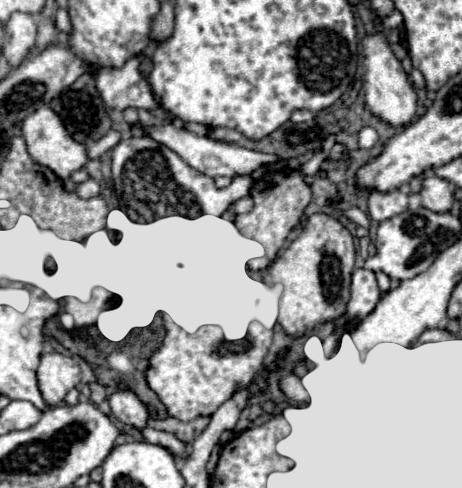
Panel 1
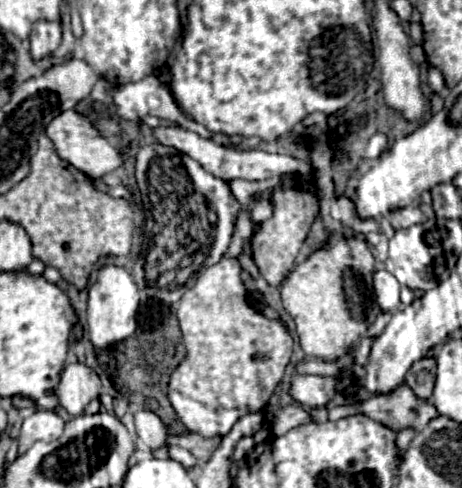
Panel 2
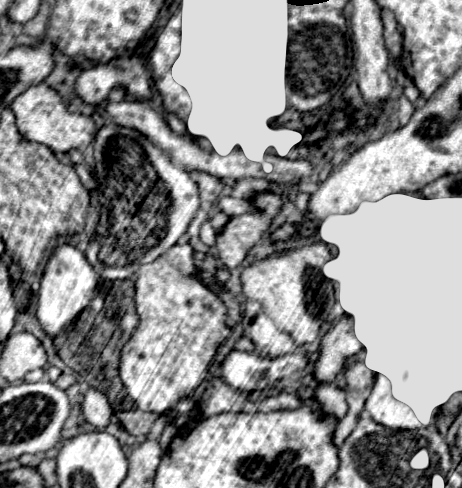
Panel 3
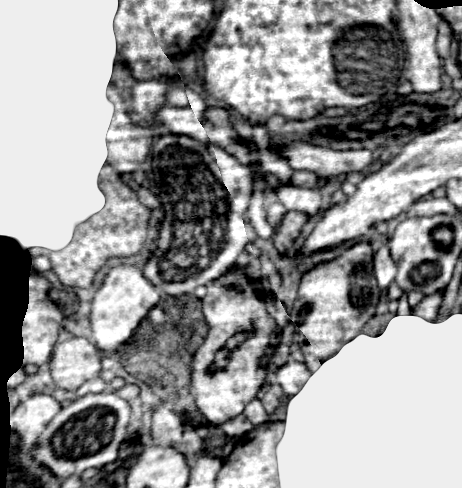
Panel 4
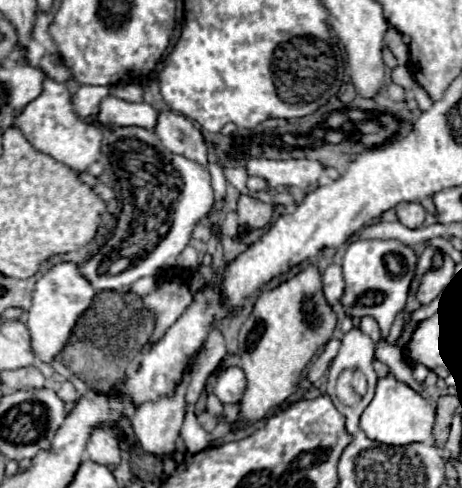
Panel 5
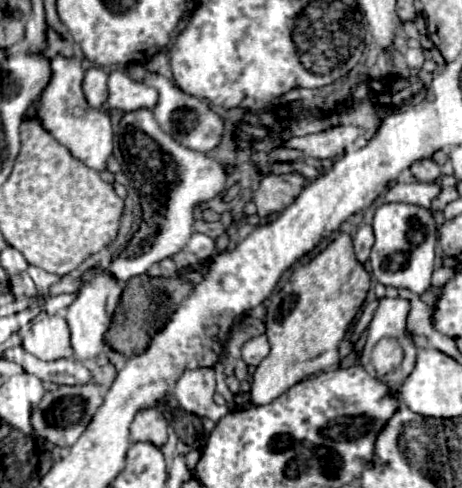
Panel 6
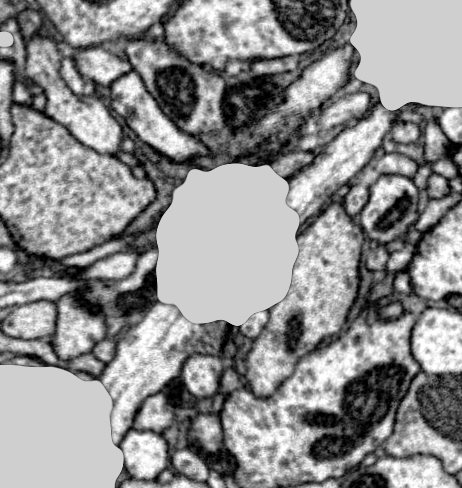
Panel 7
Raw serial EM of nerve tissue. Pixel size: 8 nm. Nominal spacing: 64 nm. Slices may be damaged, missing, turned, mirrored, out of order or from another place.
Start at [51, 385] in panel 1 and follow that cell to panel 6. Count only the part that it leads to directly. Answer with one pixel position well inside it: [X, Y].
[50, 339]

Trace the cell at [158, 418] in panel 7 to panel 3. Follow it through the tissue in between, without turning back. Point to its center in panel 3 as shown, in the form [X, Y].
[96, 407]

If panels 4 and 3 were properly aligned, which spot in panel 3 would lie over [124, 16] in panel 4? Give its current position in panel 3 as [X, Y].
[57, 15]

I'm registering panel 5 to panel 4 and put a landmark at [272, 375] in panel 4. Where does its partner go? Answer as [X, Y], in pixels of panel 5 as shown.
[212, 391]

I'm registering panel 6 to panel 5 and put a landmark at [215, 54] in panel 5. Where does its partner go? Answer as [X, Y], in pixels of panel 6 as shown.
[231, 26]

